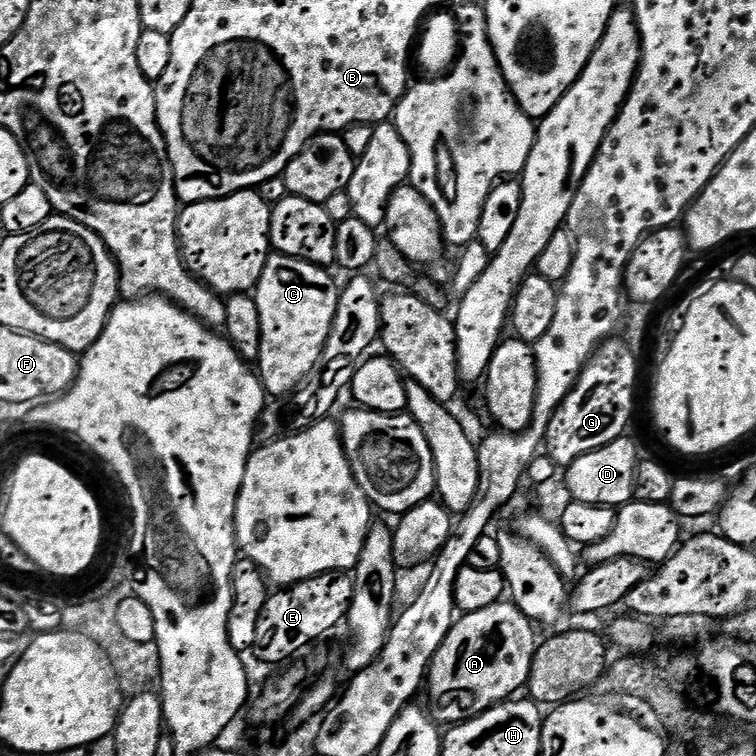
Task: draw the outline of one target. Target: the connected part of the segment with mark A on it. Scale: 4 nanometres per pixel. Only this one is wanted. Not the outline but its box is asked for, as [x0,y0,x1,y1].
[426,602,537,725]

